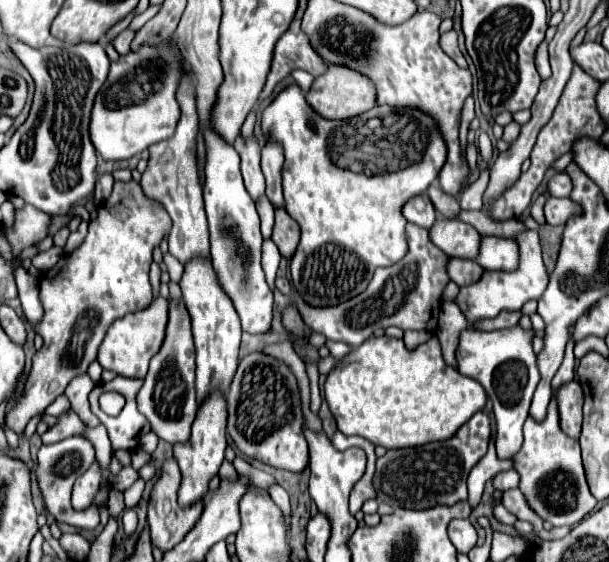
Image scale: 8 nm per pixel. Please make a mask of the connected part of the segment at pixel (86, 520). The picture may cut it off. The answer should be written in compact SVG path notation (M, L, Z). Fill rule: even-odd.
M70 436L62 442L56 444L44 444L38 450L38 464L34 468L36 474L36 482L40 488L40 496L44 500L44 506L48 510L48 514L54 516L56 522L64 522L64 524L72 524L76 528L84 528L84 530L94 530L100 524L100 511L97 505L91 505L84 510L74 510L70 504L70 496L72 496L72 486L74 480L78 476L82 476L94 462L94 448L92 444L82 438L82 436Z

